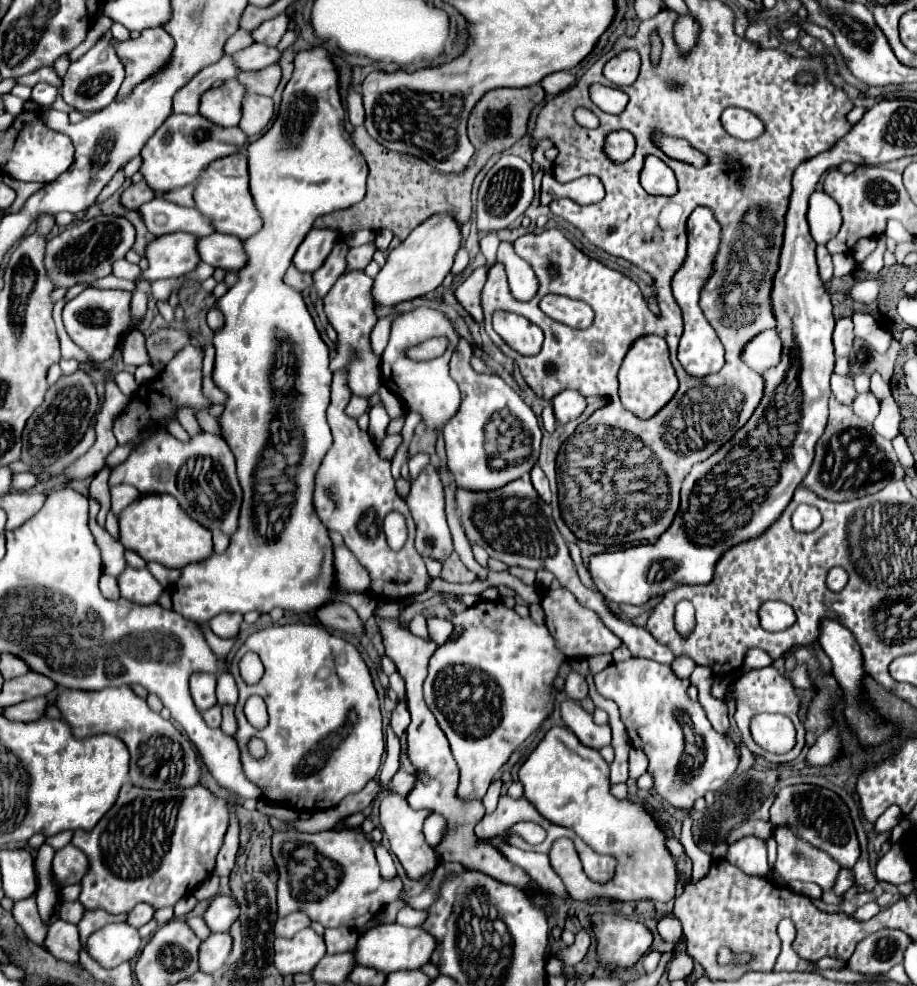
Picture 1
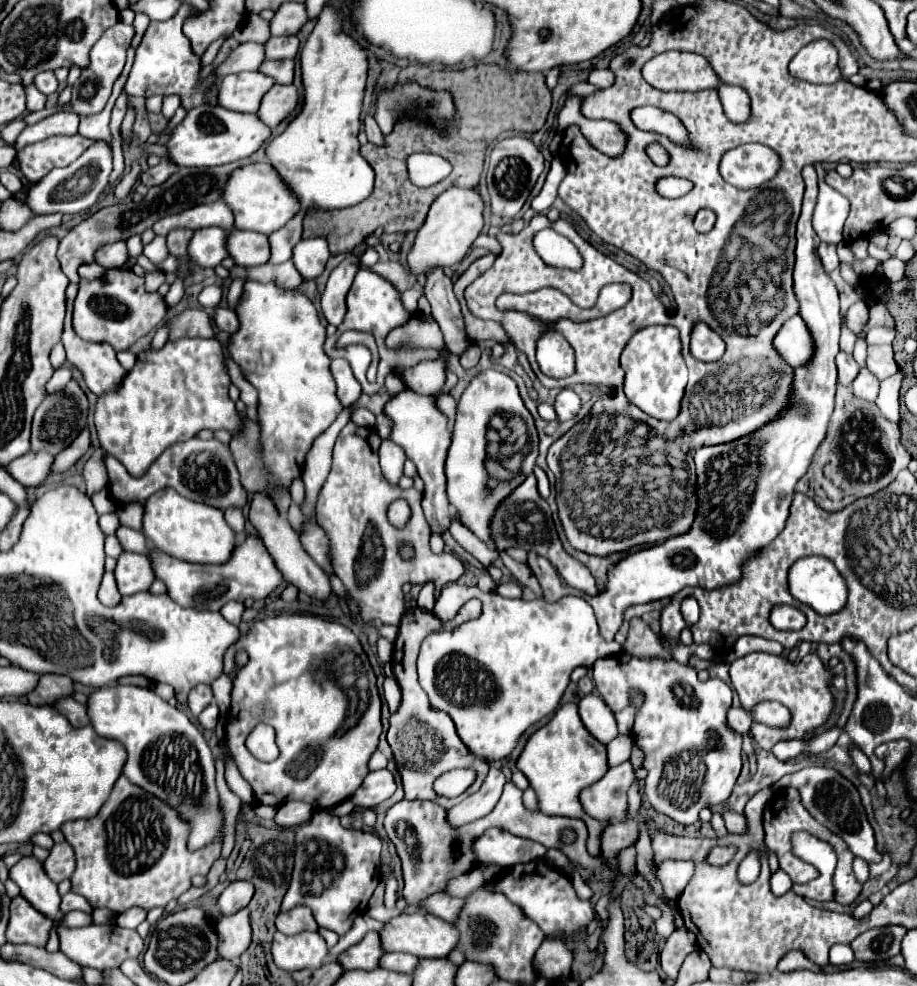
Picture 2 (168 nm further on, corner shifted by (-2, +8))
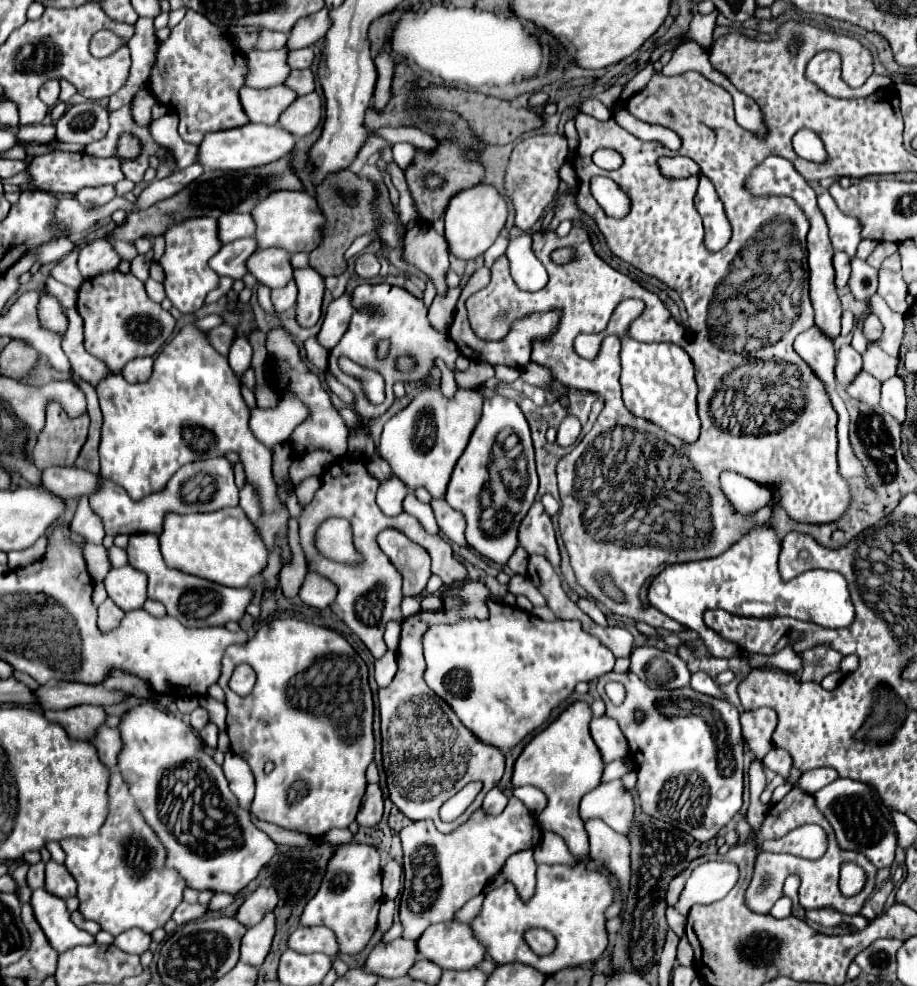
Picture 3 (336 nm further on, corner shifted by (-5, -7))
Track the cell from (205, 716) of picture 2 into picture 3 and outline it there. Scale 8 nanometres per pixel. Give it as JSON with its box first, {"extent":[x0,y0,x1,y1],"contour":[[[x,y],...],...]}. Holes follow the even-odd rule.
{"extent":[199,724,217,748],"contour":[[[207,724],[201,732],[199,732],[201,740],[209,746],[209,748],[215,748],[217,746],[217,726],[215,724]]]}

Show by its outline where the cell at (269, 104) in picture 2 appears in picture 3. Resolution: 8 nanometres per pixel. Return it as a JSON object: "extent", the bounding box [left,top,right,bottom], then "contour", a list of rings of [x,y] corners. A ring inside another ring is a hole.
{"extent":[279,92,321,138],"contour":[[[317,92],[299,96],[279,118],[279,126],[295,138],[311,134],[321,122],[321,98]]]}

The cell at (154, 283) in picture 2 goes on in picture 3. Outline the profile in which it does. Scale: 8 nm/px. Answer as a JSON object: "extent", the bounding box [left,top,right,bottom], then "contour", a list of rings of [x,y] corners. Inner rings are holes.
{"extent":[145,278,165,303],"contour":[[[152,278],[145,282],[147,295],[155,302],[161,303],[165,298],[165,290],[162,283],[158,283]]]}

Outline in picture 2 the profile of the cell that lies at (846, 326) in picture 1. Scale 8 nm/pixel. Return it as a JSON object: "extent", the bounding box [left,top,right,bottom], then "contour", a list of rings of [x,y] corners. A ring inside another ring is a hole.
{"extent":[844,301,868,335],"contour":[[[862,301],[854,303],[854,305],[844,313],[844,325],[846,325],[854,335],[858,335],[858,333],[864,329],[866,321],[868,321],[868,305],[862,303]]]}

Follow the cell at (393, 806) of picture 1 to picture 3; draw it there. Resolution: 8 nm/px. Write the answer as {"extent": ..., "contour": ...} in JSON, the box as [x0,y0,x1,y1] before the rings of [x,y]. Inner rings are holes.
{"extent":[399,798,539,940],"contour":[[[511,798],[507,808],[497,816],[487,814],[483,808],[477,808],[471,818],[451,834],[441,834],[431,820],[413,822],[401,830],[401,844],[405,852],[405,888],[399,906],[399,920],[403,926],[403,938],[419,940],[421,932],[425,932],[425,928],[429,928],[431,924],[455,920],[457,910],[461,910],[473,896],[483,892],[491,876],[501,870],[501,864],[505,864],[511,854],[537,847],[539,828],[527,806],[521,800]]]}

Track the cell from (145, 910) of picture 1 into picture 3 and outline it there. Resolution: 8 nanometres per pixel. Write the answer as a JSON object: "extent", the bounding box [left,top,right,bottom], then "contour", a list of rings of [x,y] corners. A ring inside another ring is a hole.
{"extent":[115,928,151,956],"contour":[[[131,928],[131,930],[127,930],[115,938],[115,946],[119,946],[123,952],[137,954],[137,956],[147,952],[149,944],[151,944],[151,936],[139,928]]]}

